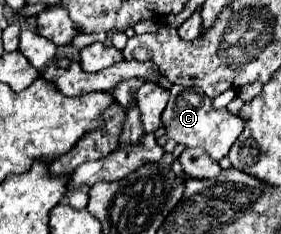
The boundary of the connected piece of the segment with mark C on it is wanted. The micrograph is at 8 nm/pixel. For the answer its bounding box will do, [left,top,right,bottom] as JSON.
[161,85,243,161]

